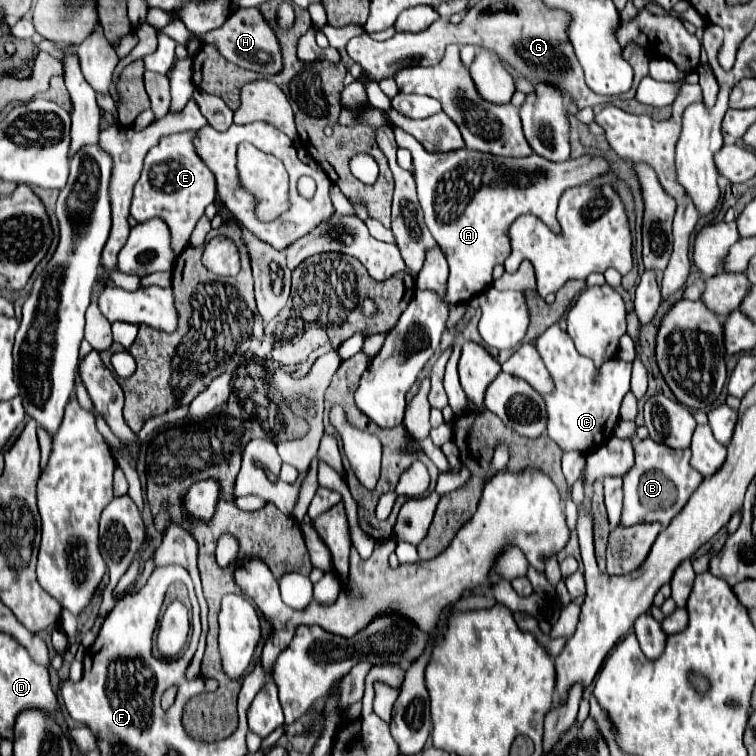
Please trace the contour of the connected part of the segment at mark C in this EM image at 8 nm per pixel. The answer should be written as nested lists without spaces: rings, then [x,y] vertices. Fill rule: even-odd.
[[[558,324],[550,326],[534,342],[534,346],[554,382],[554,390],[550,394],[542,394],[548,414],[546,434],[566,452],[576,450],[582,454],[590,454],[608,438],[612,438],[620,416],[620,402],[630,390],[632,364],[624,360],[606,360],[600,370],[596,370],[588,358],[576,352],[572,338],[568,336],[568,332],[560,330]],[[596,372],[600,374],[598,380],[594,380]]]

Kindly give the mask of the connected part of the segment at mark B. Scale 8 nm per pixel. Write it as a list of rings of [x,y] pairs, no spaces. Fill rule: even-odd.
[[[644,438],[634,444],[634,454],[636,454],[636,464],[634,468],[624,476],[624,512],[622,512],[622,524],[632,526],[640,522],[660,522],[662,526],[668,526],[670,520],[686,506],[688,498],[692,492],[700,486],[702,474],[694,470],[688,460],[690,460],[690,450],[672,450],[664,444],[654,442],[652,438]]]

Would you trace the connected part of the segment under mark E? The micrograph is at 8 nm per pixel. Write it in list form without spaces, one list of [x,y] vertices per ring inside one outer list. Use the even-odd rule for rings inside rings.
[[[198,130],[168,134],[148,150],[142,176],[134,186],[134,198],[130,206],[130,214],[136,218],[136,222],[146,222],[150,218],[160,218],[166,222],[170,230],[172,252],[176,256],[180,256],[182,250],[189,245],[194,226],[204,214],[204,208],[214,202],[214,174],[208,170],[206,162],[194,148],[196,134]]]

